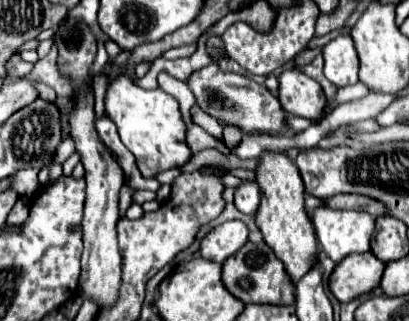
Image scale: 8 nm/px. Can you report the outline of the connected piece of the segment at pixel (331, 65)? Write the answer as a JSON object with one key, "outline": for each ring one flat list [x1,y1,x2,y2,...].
{"outline":[[338,36,322,50,324,76,336,86,348,86,358,82,360,60,350,36]]}

